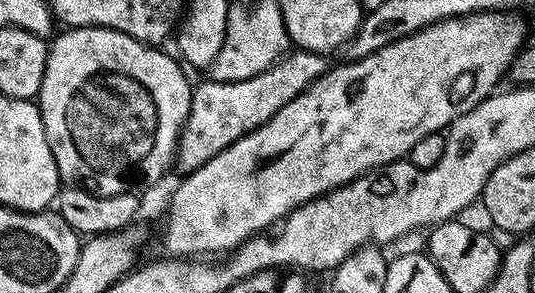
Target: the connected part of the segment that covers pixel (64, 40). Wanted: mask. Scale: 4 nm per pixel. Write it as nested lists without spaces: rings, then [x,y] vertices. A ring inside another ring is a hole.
[[[75,27],[62,32],[57,40],[49,43],[47,69],[43,73],[43,85],[39,96],[41,116],[47,133],[47,145],[51,145],[51,153],[55,157],[55,165],[59,169],[62,180],[74,187],[82,187],[92,195],[103,197],[115,197],[119,193],[141,193],[144,187],[155,186],[168,173],[169,167],[171,171],[174,166],[177,138],[181,135],[181,126],[187,121],[191,109],[193,87],[185,76],[186,68],[176,58],[173,60],[171,56],[164,55],[156,46],[140,43],[138,39],[127,33],[119,33],[106,27]]]

